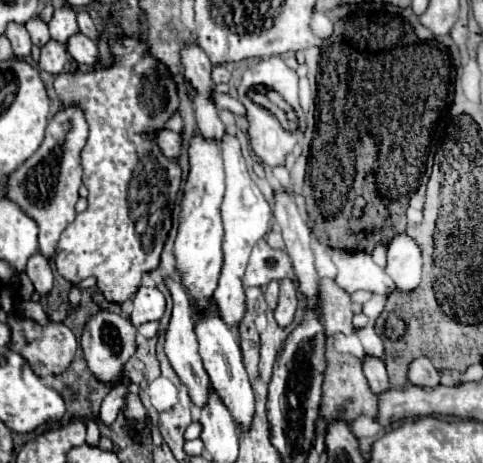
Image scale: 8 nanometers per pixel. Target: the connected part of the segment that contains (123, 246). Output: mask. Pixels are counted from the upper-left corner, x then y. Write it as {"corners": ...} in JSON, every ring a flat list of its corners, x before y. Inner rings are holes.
{"corners":[[109,24,107,32,113,38,111,50,117,56,113,66,77,74,63,72,55,78,55,90,61,104,81,106,89,124,89,138,81,152,83,184,89,190,89,208,77,214,77,218,63,230,55,264,57,272,71,284,95,276,97,288,103,292,105,300,123,304,137,292,141,276,159,266,163,242,171,228,171,210,175,194,181,186,181,168,173,158,165,158,161,154,159,146,149,138,149,134,163,128,165,120,175,114,179,96,167,68,149,56,145,44,141,44,137,38,121,38,121,28,115,24]]}

